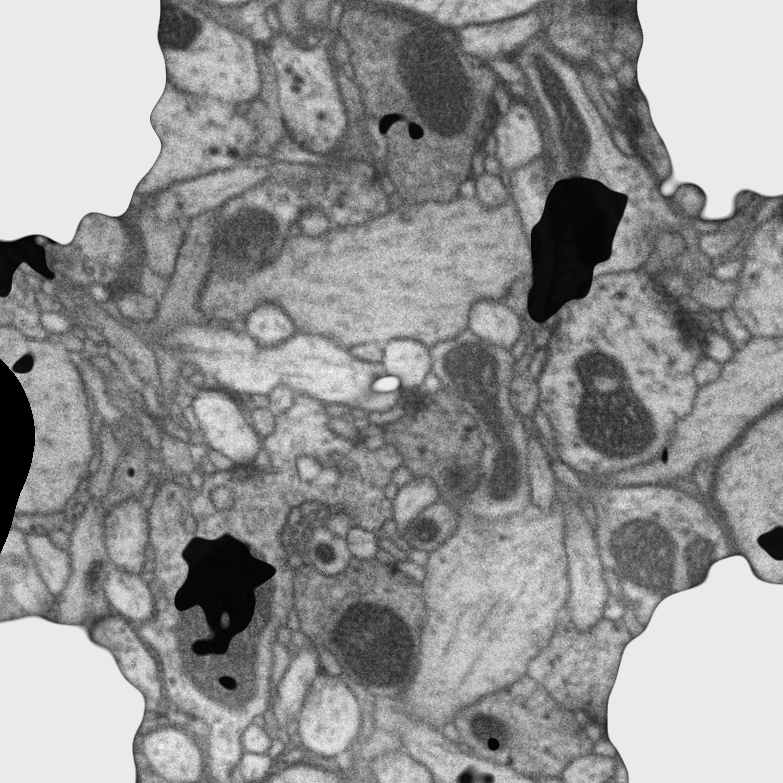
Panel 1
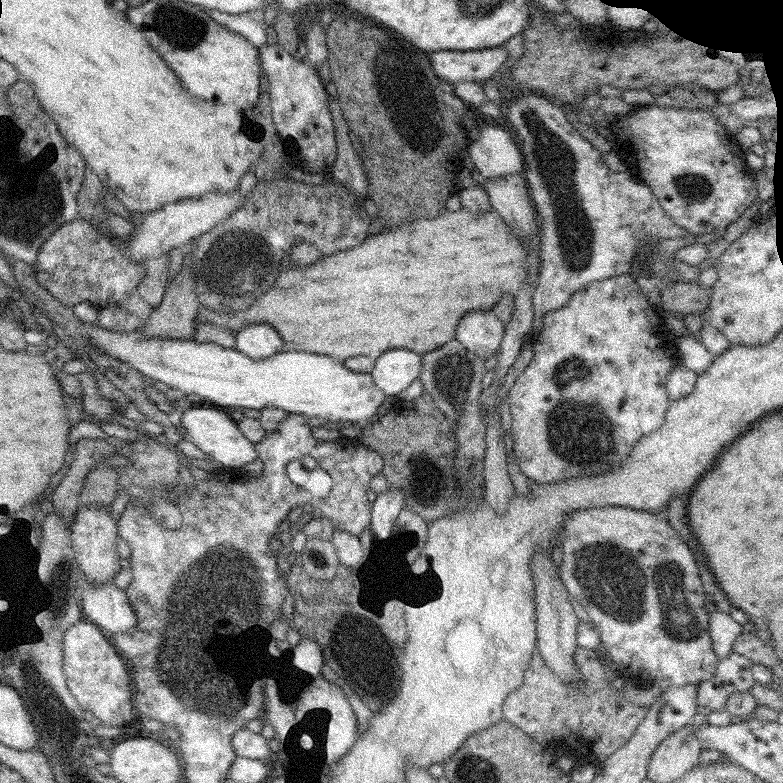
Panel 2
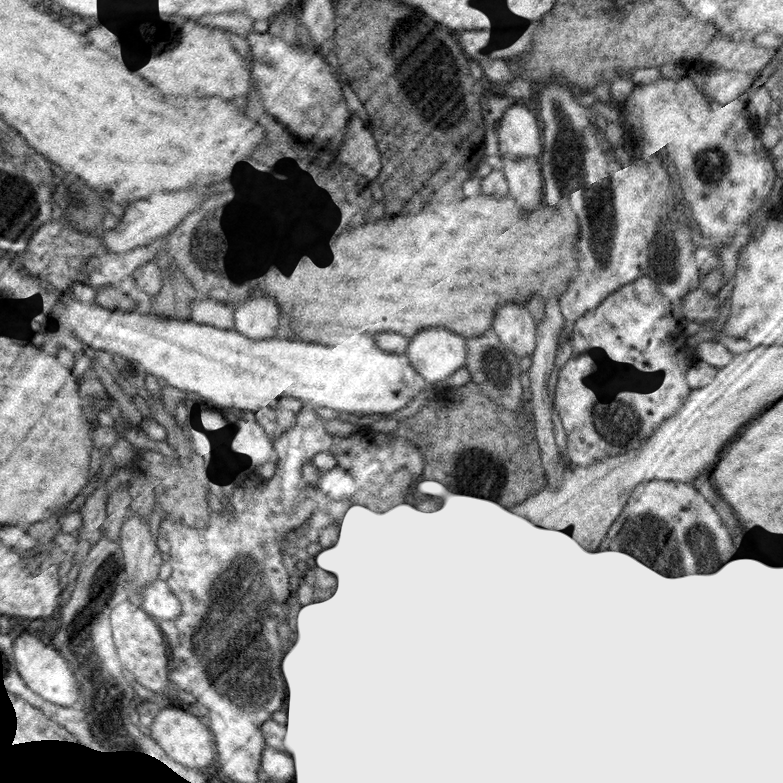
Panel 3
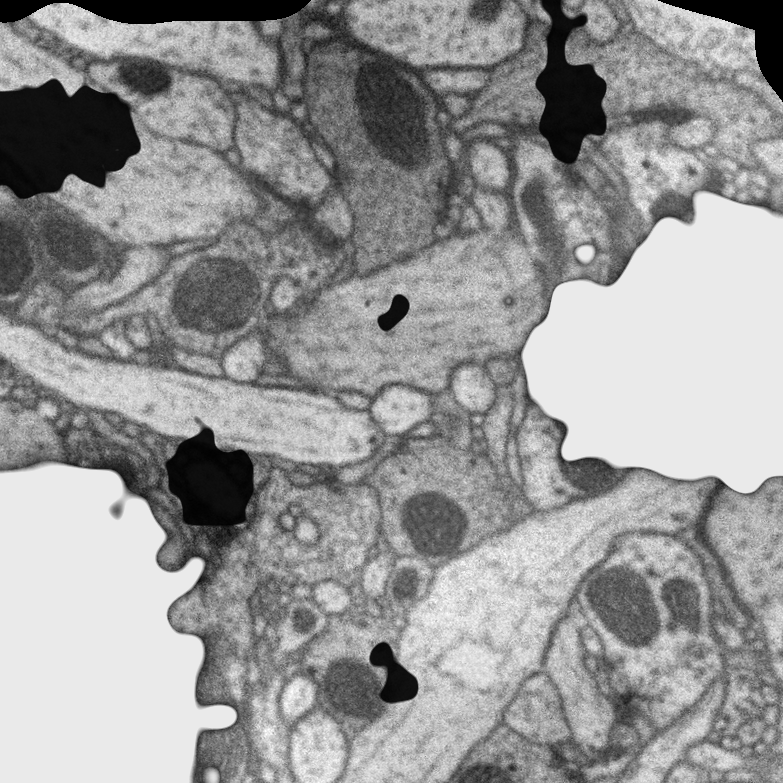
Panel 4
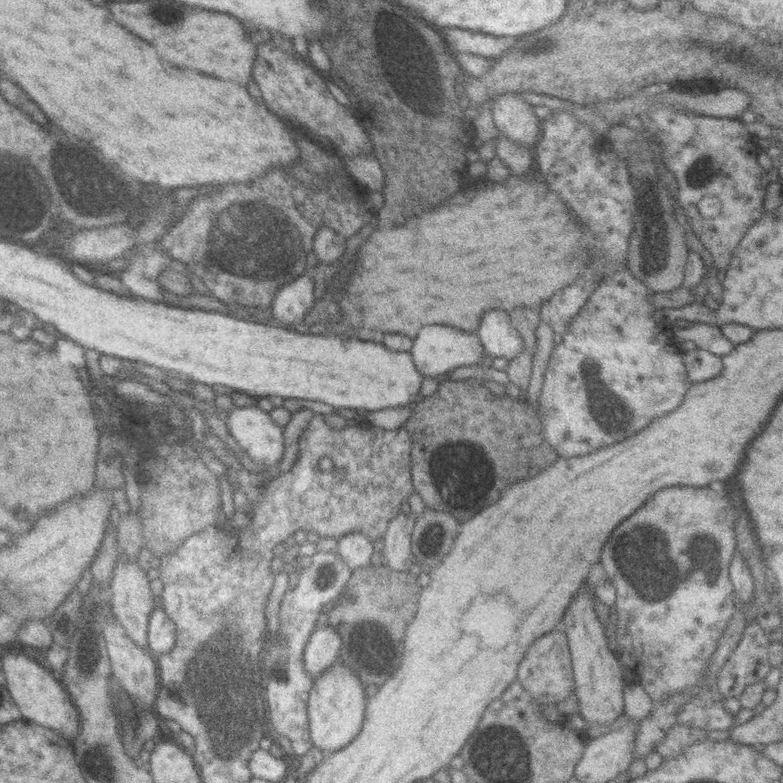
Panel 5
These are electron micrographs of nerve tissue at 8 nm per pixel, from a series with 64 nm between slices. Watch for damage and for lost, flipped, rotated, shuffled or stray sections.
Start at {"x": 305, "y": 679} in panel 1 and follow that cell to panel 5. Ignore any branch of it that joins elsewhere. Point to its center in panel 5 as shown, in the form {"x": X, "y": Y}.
{"x": 322, "y": 650}

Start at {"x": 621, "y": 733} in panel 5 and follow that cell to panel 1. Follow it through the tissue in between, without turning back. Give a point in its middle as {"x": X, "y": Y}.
{"x": 587, "y": 774}

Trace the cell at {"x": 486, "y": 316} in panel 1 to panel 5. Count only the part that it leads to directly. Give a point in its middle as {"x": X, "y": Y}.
{"x": 497, "y": 334}

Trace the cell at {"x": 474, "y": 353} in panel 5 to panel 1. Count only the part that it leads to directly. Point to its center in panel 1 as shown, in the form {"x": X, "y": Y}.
{"x": 407, "y": 362}

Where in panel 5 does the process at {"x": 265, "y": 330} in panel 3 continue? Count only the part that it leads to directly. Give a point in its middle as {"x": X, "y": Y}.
{"x": 294, "y": 301}

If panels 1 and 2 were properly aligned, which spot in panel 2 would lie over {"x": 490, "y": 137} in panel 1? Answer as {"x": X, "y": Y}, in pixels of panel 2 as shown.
{"x": 467, "y": 158}

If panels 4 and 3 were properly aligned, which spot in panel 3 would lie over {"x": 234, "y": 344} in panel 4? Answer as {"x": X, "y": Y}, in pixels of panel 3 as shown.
{"x": 249, "y": 294}

